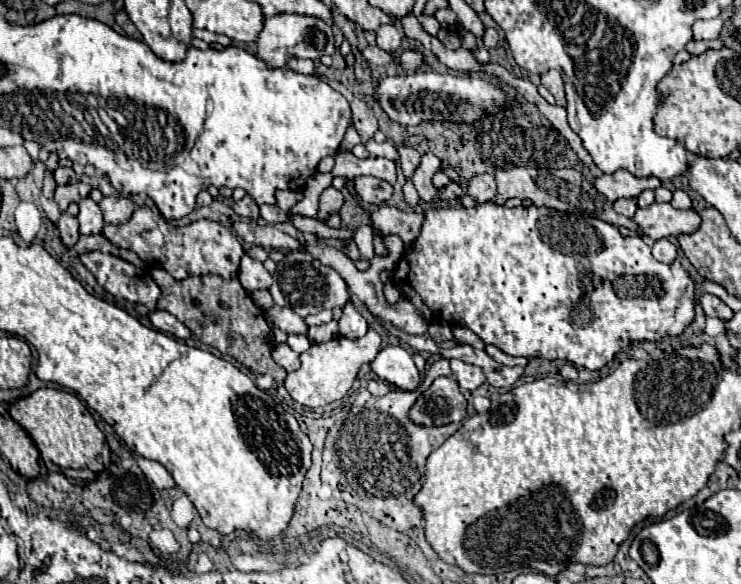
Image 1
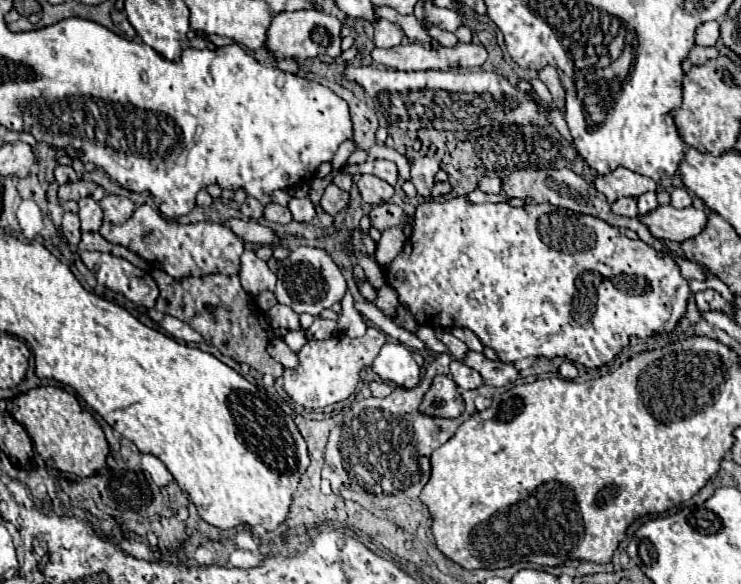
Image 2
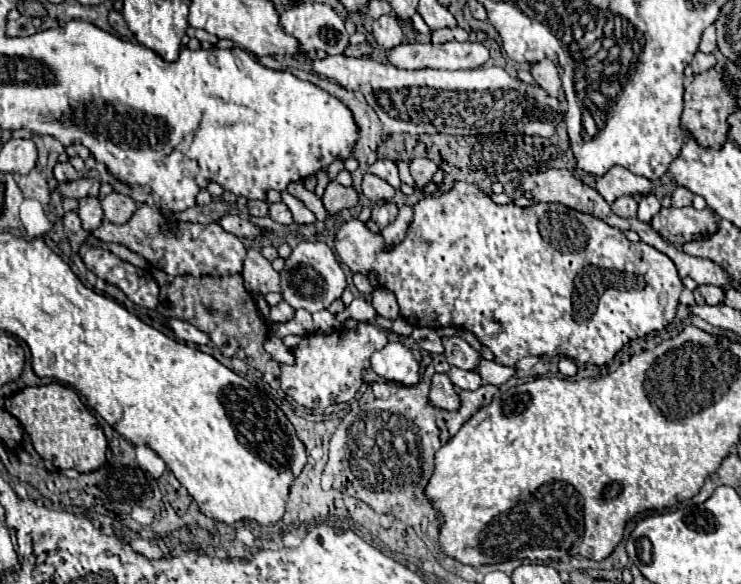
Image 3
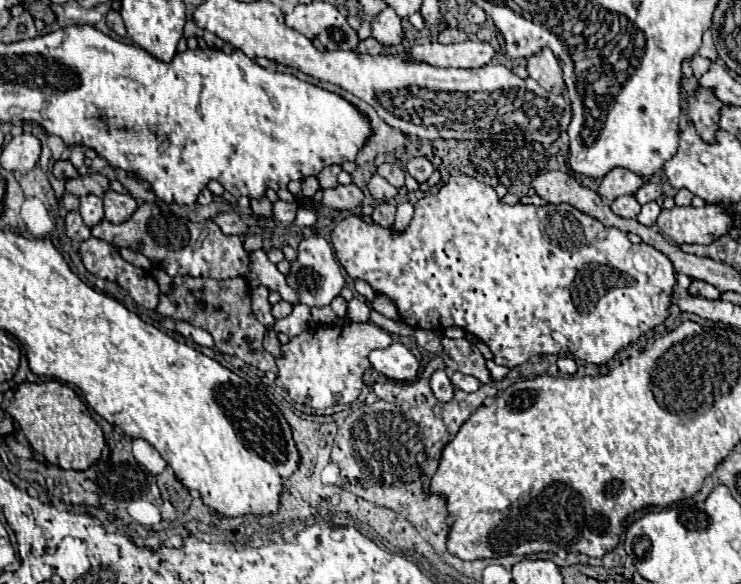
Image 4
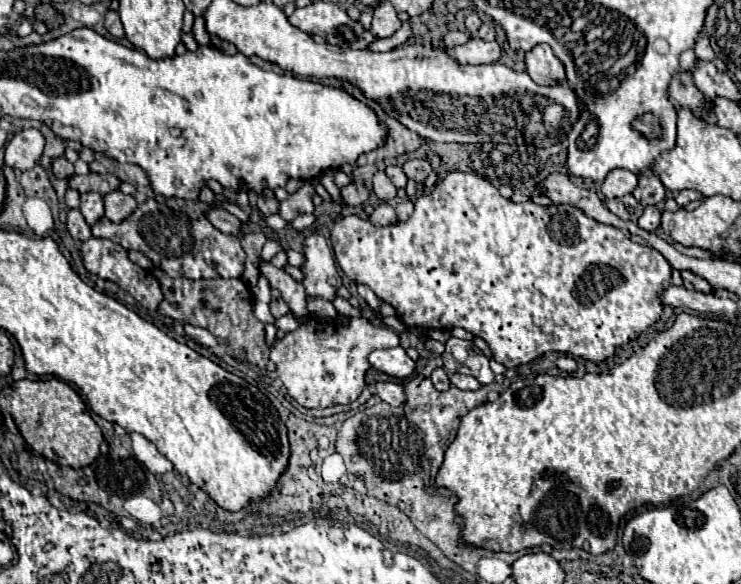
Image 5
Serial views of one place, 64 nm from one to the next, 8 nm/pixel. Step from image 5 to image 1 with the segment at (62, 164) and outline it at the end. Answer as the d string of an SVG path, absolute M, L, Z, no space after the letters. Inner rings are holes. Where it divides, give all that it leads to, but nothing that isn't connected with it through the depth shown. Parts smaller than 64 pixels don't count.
M58 166L54 170L54 178L56 178L56 184L72 184L72 182L78 182L78 176L74 174L72 168L62 168Z

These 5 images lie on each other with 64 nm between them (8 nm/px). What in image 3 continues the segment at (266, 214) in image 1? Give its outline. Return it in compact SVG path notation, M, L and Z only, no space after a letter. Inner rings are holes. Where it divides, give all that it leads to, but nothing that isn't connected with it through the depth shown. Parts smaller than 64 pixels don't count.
M276 202L276 204L270 204L270 214L268 214L274 222L280 222L280 224L292 224L292 212L288 210L288 206L284 202Z

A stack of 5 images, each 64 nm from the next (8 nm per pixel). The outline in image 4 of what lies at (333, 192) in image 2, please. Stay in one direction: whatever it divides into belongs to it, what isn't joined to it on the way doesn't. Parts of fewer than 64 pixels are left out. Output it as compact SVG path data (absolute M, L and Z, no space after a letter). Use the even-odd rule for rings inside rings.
M356 184L338 186L334 190L323 190L322 204L336 210L354 210L364 200L364 192Z

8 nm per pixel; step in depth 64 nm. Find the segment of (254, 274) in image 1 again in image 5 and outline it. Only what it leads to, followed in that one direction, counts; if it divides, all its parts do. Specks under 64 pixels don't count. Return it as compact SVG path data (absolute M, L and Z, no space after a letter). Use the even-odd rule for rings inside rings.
M262 264L260 270L270 280L270 286L280 290L284 302L290 306L290 314L300 322L296 330L288 332L270 346L270 360L276 364L276 374L286 386L288 394L304 408L352 404L364 388L368 354L374 348L400 346L400 336L392 328L374 324L366 318L350 318L348 324L312 318L306 308L306 292L300 282L272 264Z

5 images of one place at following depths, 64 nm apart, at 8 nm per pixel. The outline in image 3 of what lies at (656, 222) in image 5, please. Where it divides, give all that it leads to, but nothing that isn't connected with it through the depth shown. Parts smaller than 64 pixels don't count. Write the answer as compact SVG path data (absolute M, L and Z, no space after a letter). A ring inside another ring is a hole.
M650 194L648 198L644 198L640 204L638 204L638 218L642 220L642 222L650 222L656 214L660 212L660 202L658 202L658 198L654 196L654 194Z

